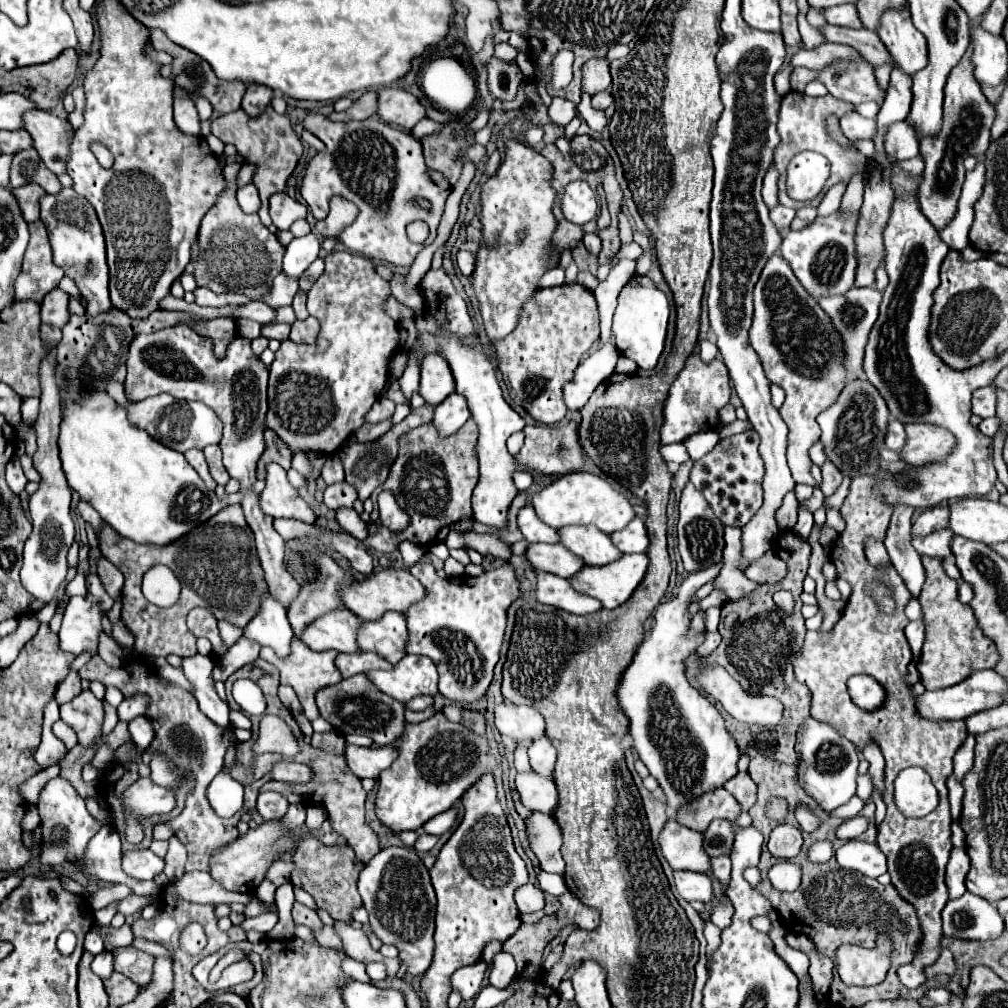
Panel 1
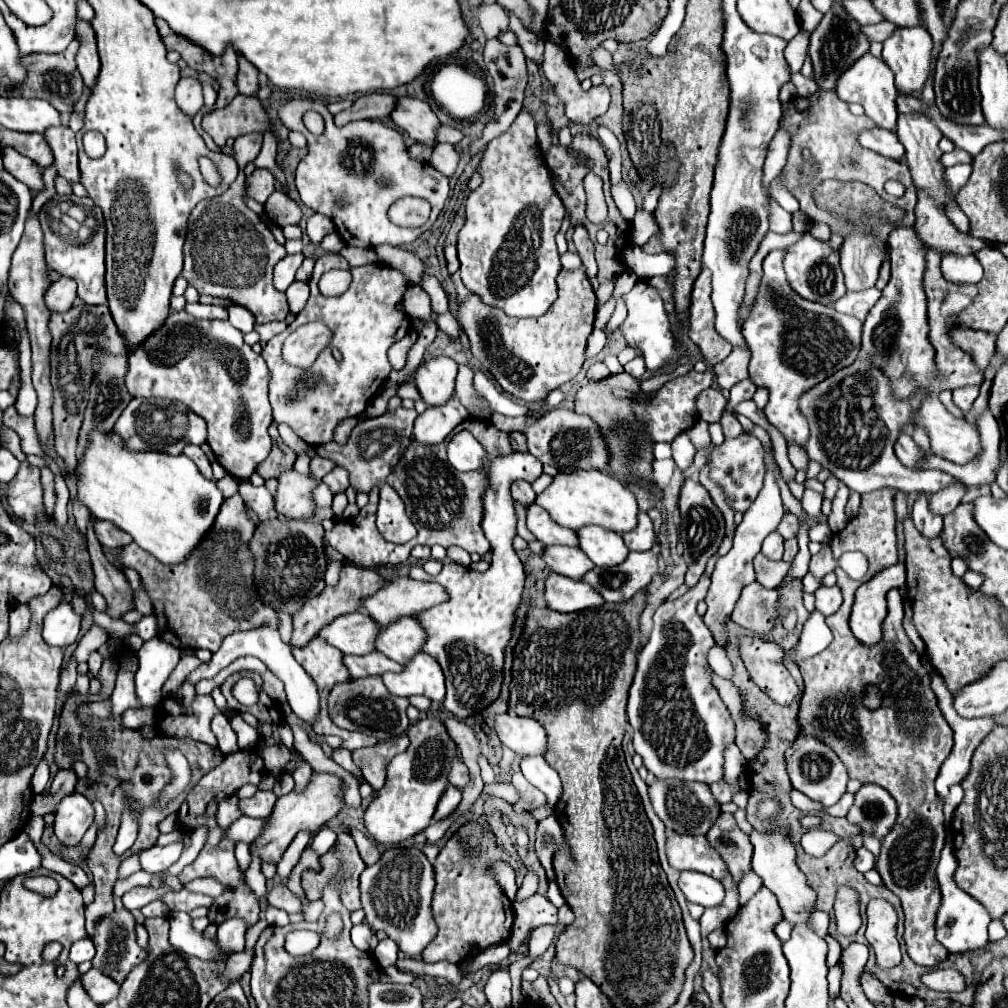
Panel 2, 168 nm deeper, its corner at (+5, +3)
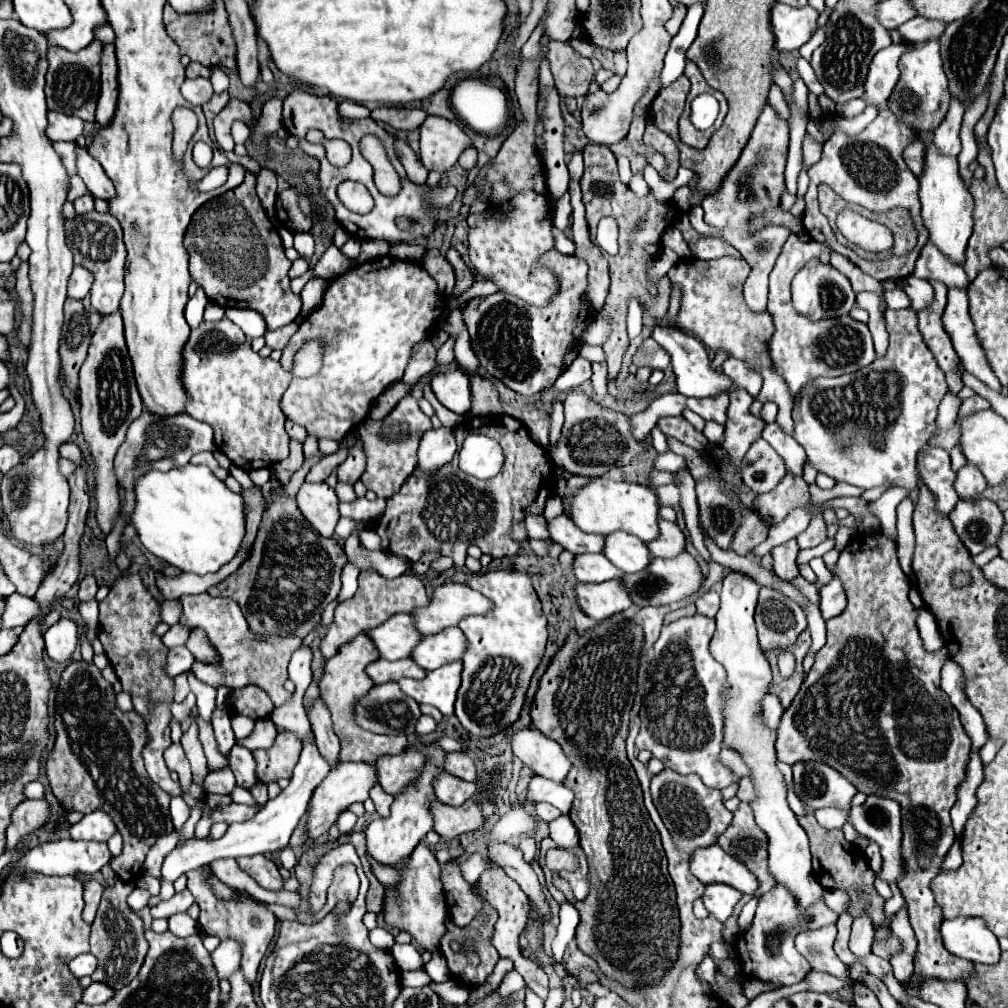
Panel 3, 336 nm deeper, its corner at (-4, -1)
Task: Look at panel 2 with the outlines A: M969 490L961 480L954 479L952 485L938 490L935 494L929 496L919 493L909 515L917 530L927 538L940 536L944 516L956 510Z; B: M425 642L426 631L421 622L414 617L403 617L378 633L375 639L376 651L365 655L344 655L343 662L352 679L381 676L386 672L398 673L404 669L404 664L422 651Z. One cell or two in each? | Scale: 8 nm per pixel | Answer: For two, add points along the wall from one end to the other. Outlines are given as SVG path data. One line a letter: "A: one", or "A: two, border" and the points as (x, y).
A: two, border (929, 496), (929, 507), (943, 517)
B: two, border (376, 651), (384, 653), (390, 659), (403, 665)

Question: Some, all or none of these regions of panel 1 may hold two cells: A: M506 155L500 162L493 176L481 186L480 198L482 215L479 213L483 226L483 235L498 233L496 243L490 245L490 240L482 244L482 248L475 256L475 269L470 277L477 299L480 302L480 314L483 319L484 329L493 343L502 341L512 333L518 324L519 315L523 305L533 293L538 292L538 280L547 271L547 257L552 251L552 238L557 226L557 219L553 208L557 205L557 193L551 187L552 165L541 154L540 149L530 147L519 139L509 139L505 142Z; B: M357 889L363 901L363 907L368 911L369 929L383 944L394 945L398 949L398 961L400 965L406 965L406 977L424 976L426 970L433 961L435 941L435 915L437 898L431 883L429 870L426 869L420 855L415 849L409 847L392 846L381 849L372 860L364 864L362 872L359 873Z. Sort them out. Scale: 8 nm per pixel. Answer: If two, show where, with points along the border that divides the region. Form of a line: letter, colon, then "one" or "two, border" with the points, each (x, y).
A: one
B: one

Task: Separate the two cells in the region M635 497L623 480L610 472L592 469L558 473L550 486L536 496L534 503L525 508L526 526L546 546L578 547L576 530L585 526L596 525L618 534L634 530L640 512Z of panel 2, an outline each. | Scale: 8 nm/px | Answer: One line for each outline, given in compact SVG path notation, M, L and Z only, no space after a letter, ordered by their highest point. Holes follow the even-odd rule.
M574 470L570 473L558 473L550 486L536 496L534 503L542 506L559 526L580 530L585 526L596 525L623 534L637 527L640 511L635 497L623 480L610 472Z
M531 503L525 509L527 510L527 529L535 535L537 540L540 540L546 546L564 545L578 547L576 530L557 525L557 522L552 520L548 512L536 503Z

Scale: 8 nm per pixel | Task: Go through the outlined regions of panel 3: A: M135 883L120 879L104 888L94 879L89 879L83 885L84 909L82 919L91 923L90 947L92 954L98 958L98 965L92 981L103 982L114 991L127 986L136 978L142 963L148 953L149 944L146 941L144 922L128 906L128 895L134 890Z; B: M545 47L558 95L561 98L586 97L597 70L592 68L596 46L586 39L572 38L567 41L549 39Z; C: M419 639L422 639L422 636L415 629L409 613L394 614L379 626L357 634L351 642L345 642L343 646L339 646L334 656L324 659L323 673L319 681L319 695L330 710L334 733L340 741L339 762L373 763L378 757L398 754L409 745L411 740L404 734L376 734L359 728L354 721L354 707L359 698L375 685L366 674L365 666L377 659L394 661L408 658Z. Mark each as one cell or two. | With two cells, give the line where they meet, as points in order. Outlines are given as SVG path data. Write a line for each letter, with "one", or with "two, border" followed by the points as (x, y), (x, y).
A: two, border (105, 888), (101, 893), (99, 904), (91, 922)
B: two, border (567, 40), (567, 43), (572, 48), (593, 61)
C: two, border (365, 633), (364, 635), (370, 641), (379, 658)

